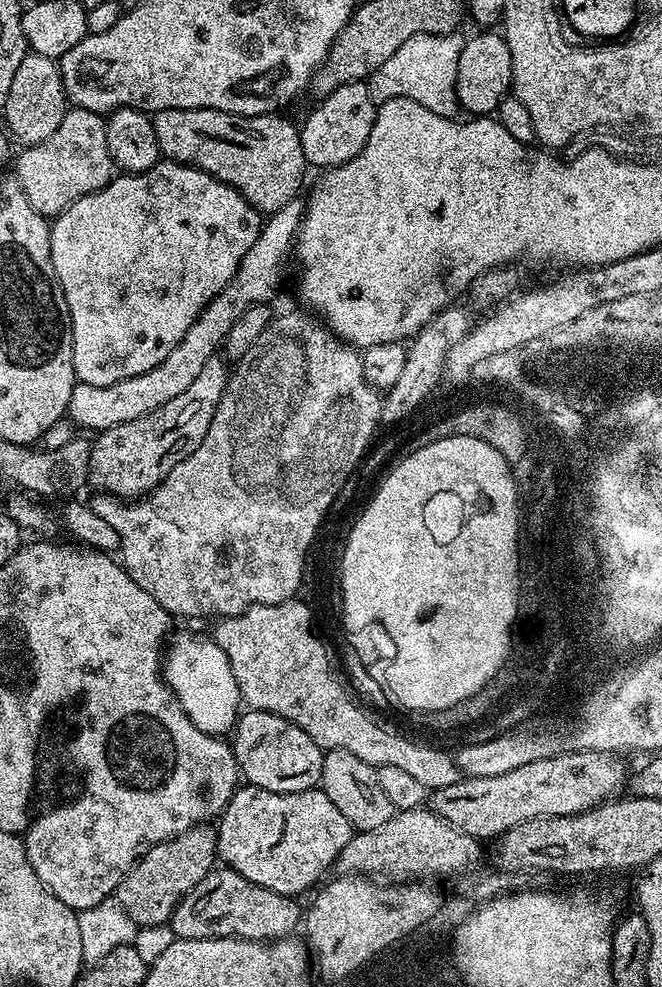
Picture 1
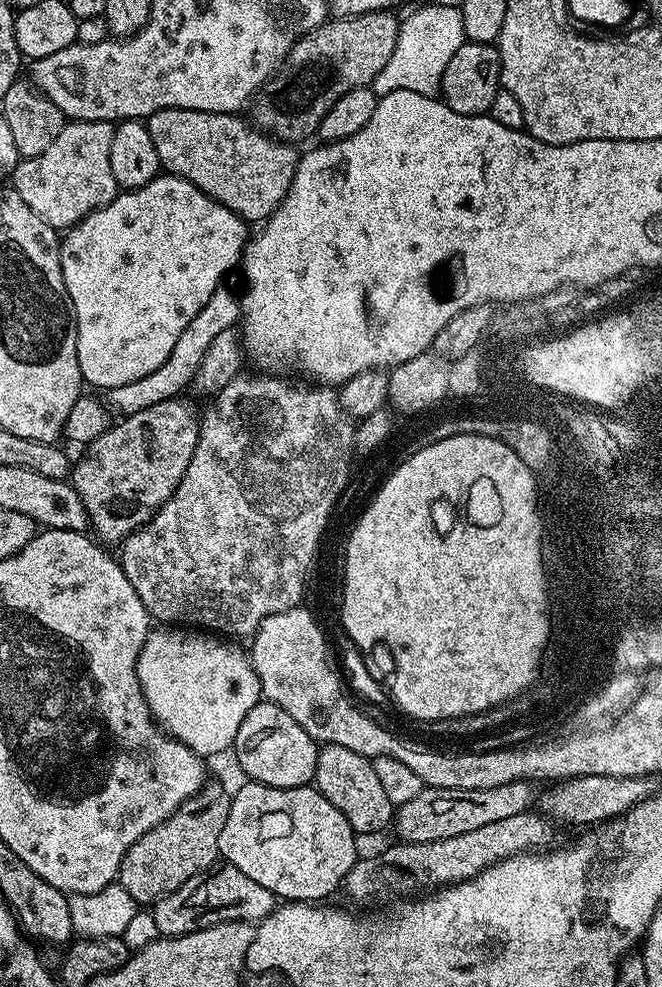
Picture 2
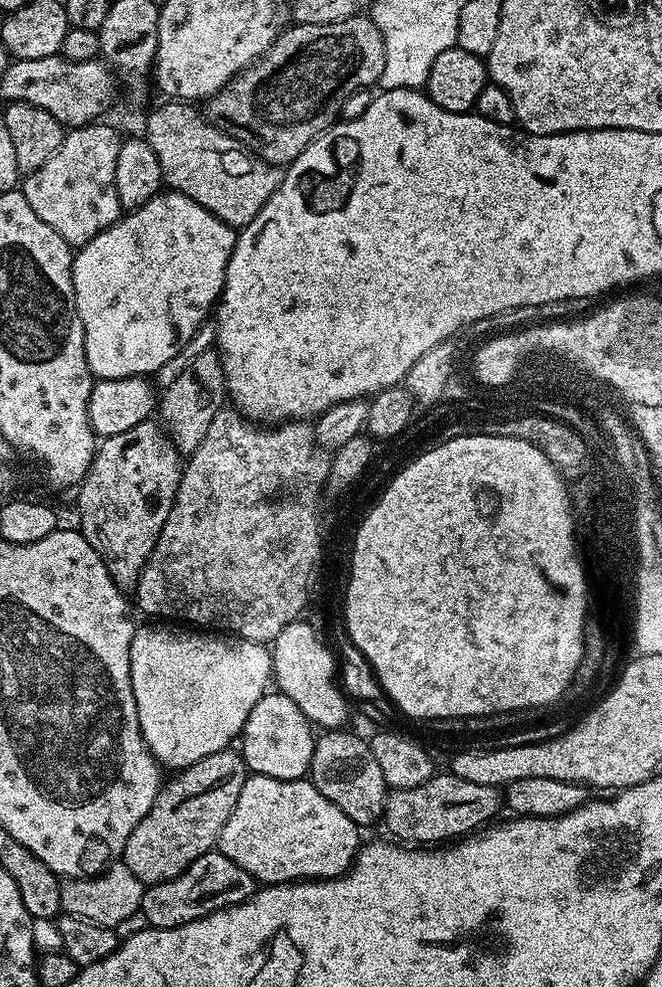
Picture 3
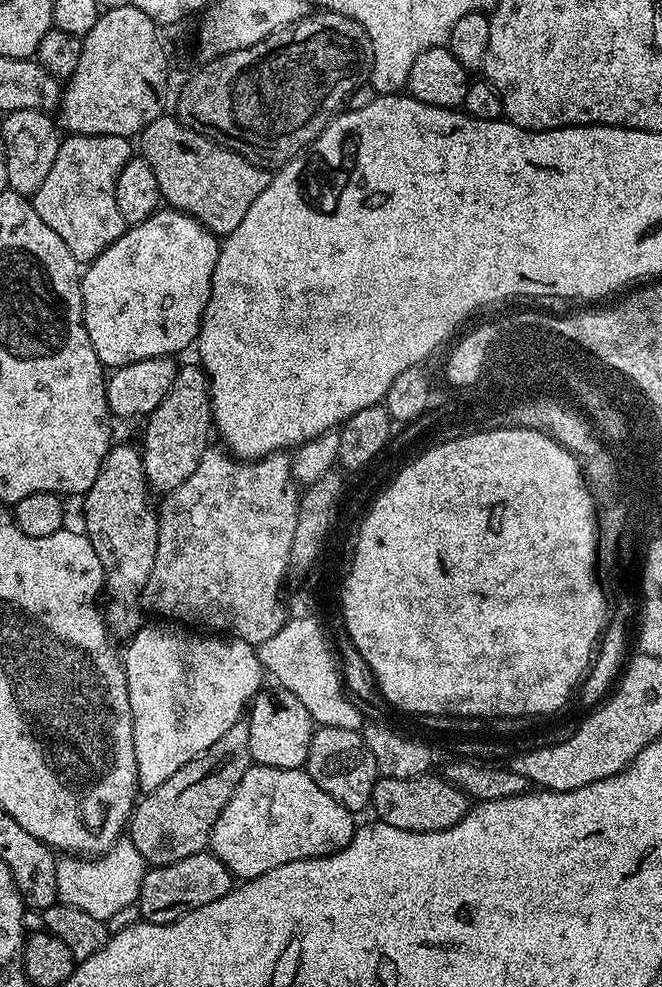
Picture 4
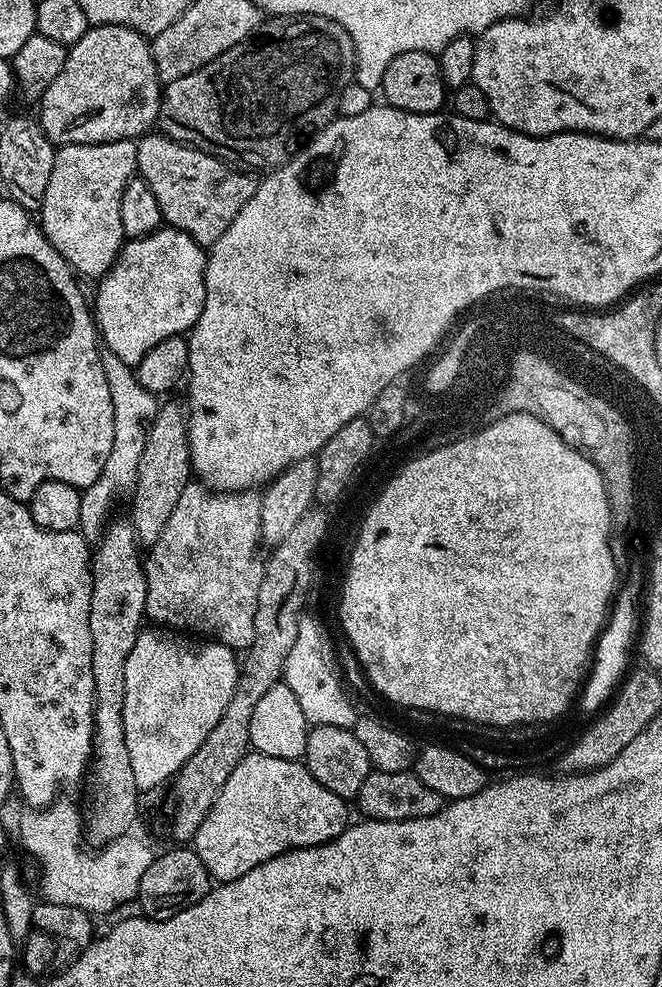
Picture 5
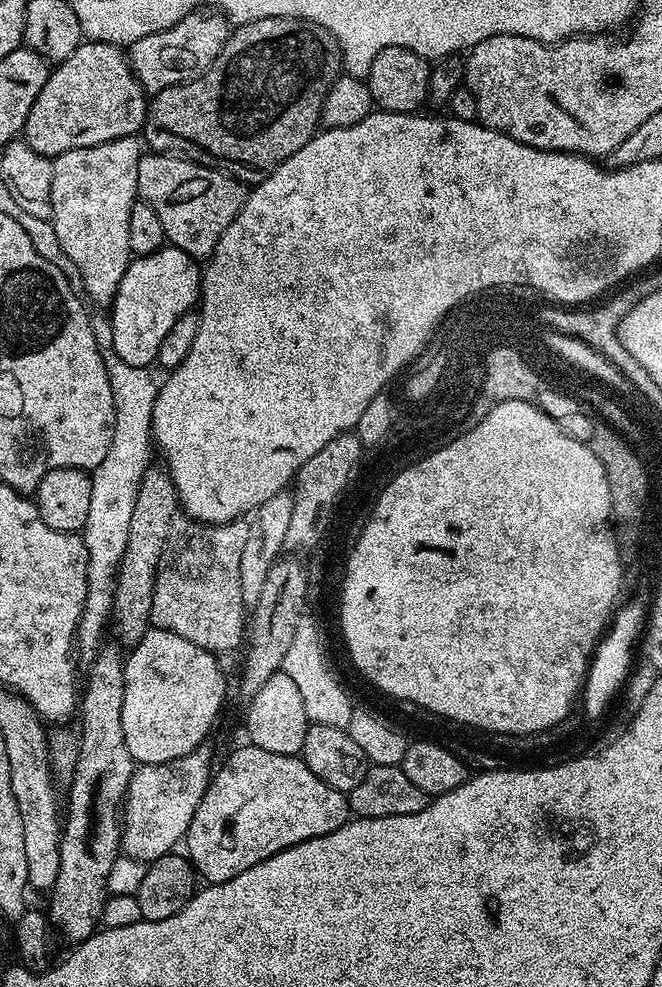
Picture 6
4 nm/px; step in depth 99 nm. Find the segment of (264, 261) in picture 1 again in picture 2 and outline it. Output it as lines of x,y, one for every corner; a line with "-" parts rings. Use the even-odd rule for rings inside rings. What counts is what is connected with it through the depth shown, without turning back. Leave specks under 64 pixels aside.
227,286
216,288
206,301
206,306
202,306
202,310
198,310
198,314
190,318
190,326
182,330
182,338
174,342
170,358
166,358
166,362
162,362
162,366
158,366
154,374
146,374
146,378
138,378
138,382
126,382
126,386
107,389
107,403
113,409
116,407
120,414
129,416
138,410
146,410
146,406
158,406
158,402
175,400
181,394
187,393
194,374
198,374
198,366
202,366
202,358
206,358
206,350
214,343
216,335
236,328
241,320
240,296
232,293

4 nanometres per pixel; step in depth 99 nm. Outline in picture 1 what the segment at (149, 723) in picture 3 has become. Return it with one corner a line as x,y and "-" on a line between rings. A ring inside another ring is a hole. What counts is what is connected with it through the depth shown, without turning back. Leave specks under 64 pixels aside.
180,632
174,636
167,641
162,656
162,675
169,690
178,698
182,710
186,710
190,722
194,722
198,730
218,737
231,733
241,715
242,701
226,654
211,635
195,636
192,632

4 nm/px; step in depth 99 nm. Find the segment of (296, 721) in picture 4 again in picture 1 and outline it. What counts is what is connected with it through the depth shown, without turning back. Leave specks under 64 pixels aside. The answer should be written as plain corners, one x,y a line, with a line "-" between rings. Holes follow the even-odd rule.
248,710
237,719
234,735
230,740
232,752
236,755
239,775
244,776
253,788
271,792
301,792
317,787
322,774
324,752
294,722
278,714

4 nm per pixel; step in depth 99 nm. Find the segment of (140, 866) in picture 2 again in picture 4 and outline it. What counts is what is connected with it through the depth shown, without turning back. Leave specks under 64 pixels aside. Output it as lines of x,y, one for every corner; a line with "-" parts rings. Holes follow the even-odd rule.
241,718
202,754
198,754
182,770
170,774
162,786
139,797
130,821
130,839
144,859
145,865
157,868
170,862
182,862
190,854
209,847
212,827
218,814
226,810
226,802
238,790
242,774
253,766
250,754
250,726

